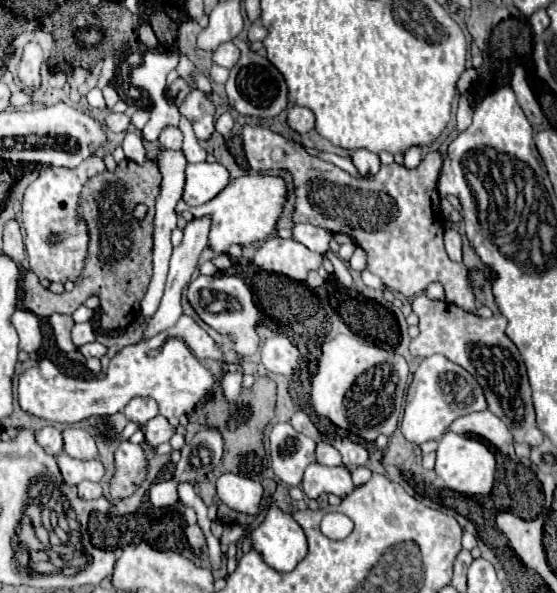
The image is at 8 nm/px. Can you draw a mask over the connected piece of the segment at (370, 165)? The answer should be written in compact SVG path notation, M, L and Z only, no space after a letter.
M360 148L360 150L356 150L356 152L352 154L352 162L354 162L354 166L356 166L362 174L376 174L376 172L380 170L380 158L378 158L378 154L368 152L368 150L364 150L364 148Z

